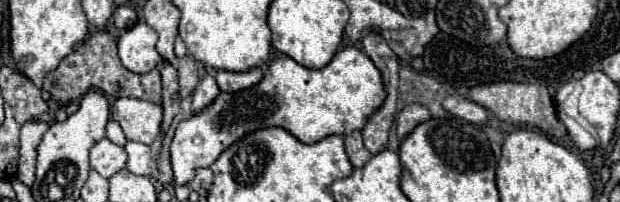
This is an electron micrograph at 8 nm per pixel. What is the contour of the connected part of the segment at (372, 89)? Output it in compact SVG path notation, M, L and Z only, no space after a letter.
M344 47L322 69L308 69L290 57L278 57L268 63L266 75L258 85L236 93L222 91L200 113L180 121L170 145L174 183L190 183L196 169L210 167L232 143L258 129L282 127L306 145L328 135L350 135L364 127L366 119L382 105L384 97L386 91L382 89L378 69L370 57L356 47Z

